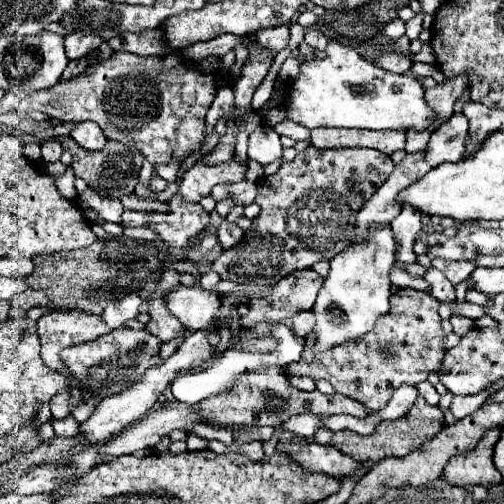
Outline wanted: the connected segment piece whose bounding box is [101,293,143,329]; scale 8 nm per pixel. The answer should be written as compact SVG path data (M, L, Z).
M137 293L123 295L121 301L111 301L111 303L103 309L101 319L107 323L107 327L117 329L117 327L121 327L125 321L137 317L141 303L143 303L143 301L139 299Z

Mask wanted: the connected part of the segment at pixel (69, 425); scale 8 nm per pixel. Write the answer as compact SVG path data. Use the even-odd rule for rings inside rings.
M71 415L65 419L53 419L51 425L55 429L55 435L59 435L59 437L75 437L77 427L79 427L79 423Z

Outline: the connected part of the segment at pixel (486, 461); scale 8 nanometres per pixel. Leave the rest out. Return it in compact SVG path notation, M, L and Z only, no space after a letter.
M501 429L485 431L483 439L475 445L473 451L467 455L457 455L451 459L443 471L443 479L449 485L457 487L473 487L473 485L499 485L503 483L503 477L499 471L495 471L495 465L491 463L491 451L499 439Z

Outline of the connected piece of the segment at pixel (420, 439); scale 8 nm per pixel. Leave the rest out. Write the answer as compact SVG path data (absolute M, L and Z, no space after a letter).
M421 397L417 399L417 403L413 405L413 409L407 413L407 417L397 419L397 421L383 421L377 431L369 437L363 437L355 431L343 429L343 431L335 431L331 437L333 447L337 447L341 453L353 457L355 461L365 461L365 463L377 463L385 457L405 457L407 453L419 449L425 441L433 439L439 431L443 429L443 411L437 405L429 405L427 401L423 401Z

